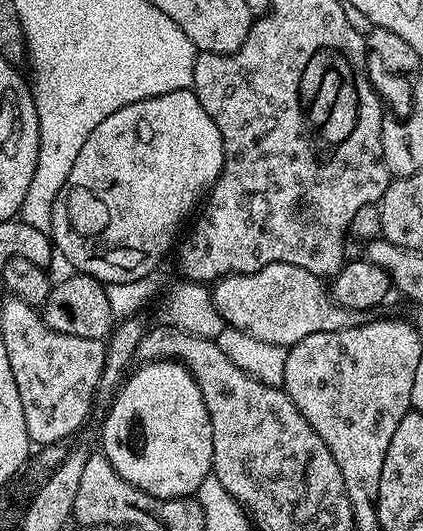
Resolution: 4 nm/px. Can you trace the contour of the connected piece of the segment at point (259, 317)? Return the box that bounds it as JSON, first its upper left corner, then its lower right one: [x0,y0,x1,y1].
[209,263,365,348]

